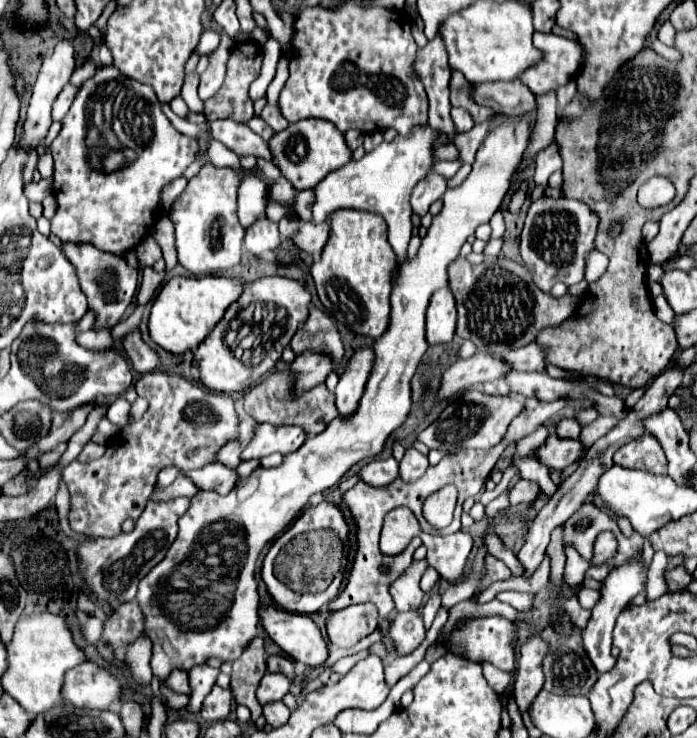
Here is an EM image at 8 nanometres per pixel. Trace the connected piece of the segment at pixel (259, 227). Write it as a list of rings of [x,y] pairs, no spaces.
[[[260,220],[256,222],[252,228],[246,230],[246,238],[244,238],[244,248],[254,254],[254,256],[262,256],[266,252],[272,252],[280,246],[280,234],[278,234],[278,224],[270,222],[270,220]]]

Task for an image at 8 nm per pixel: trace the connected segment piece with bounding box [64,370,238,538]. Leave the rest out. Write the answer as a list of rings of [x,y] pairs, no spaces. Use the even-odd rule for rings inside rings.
[[[158,370],[144,374],[136,382],[136,392],[138,396],[144,396],[150,404],[144,418],[140,418],[138,422],[126,426],[116,436],[112,436],[102,458],[86,462],[86,464],[80,464],[78,460],[74,460],[64,468],[64,482],[70,492],[68,520],[74,532],[104,536],[104,538],[116,536],[116,532],[120,532],[120,524],[126,518],[136,520],[142,514],[148,502],[148,496],[154,490],[156,476],[162,468],[176,466],[182,474],[190,470],[198,470],[206,464],[216,462],[218,450],[222,450],[226,442],[232,442],[238,436],[238,412],[234,408],[232,396],[228,394],[210,392],[202,386],[196,386],[184,380],[178,374],[168,374],[168,372],[158,372]]]

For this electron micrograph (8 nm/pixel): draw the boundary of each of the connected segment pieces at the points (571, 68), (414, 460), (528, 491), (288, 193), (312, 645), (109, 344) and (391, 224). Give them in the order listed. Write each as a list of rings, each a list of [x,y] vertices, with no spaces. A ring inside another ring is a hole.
[[[535,32],[533,44],[542,50],[542,62],[530,66],[520,74],[520,82],[536,96],[564,86],[582,66],[582,46],[556,34]]]
[[[408,448],[402,462],[400,462],[400,474],[402,474],[402,480],[406,482],[414,482],[416,478],[420,478],[428,468],[428,458],[418,452],[416,448]]]
[[[520,480],[514,484],[514,488],[508,494],[510,504],[526,504],[526,502],[534,502],[540,494],[540,488],[534,482],[528,480]]]
[[[260,168],[244,170],[244,174],[254,174],[254,176],[258,176],[262,179],[265,182],[267,189],[273,188],[273,191],[268,191],[268,194],[271,194],[271,199],[280,202],[280,204],[284,204],[284,206],[288,208],[288,216],[296,216],[296,212],[294,212],[294,196],[296,196],[296,188],[294,188],[286,178],[282,177],[273,182],[264,176]]]
[[[274,604],[260,606],[260,624],[266,634],[294,660],[320,666],[328,658],[326,640],[320,628],[306,614],[292,614]]]
[[[108,328],[82,332],[82,334],[76,336],[76,342],[78,342],[82,348],[92,350],[92,352],[106,352],[106,350],[112,350],[112,348],[114,348],[114,340],[110,338]]]
[[[420,126],[414,130],[414,134],[408,134],[406,138],[396,136],[392,142],[382,142],[372,152],[364,154],[360,160],[352,160],[346,166],[330,172],[326,180],[322,180],[314,192],[316,202],[312,206],[312,222],[324,222],[328,214],[332,214],[338,208],[356,208],[380,214],[384,218],[388,229],[388,241],[394,254],[396,254],[396,270],[392,272],[392,286],[398,280],[398,268],[402,262],[406,262],[406,248],[412,238],[412,220],[410,220],[410,192],[412,188],[428,176],[432,170],[434,158],[434,146],[436,144],[448,144],[450,136],[438,134],[430,126]]]

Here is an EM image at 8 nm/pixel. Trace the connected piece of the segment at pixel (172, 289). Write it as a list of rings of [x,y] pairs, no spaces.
[[[176,276],[168,280],[158,292],[156,300],[152,302],[148,320],[152,342],[172,354],[194,350],[206,338],[206,334],[210,334],[214,324],[222,318],[224,310],[242,294],[242,288],[244,284],[240,280],[216,278],[216,276],[204,276],[204,278]]]

